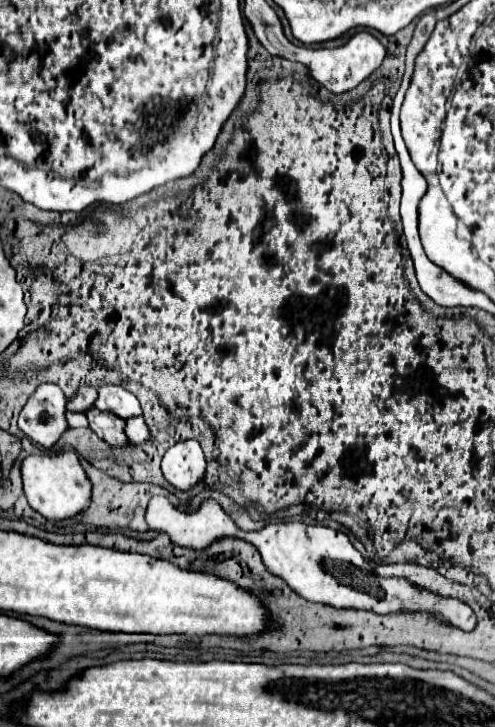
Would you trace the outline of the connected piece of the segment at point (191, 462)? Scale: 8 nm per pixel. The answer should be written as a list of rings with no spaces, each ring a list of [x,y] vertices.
[[[181,441],[167,449],[161,471],[165,479],[183,493],[193,491],[193,487],[205,477],[205,455],[197,441]]]

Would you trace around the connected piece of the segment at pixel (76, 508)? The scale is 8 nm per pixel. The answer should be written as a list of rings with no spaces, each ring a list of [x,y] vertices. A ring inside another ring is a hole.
[[[75,451],[57,455],[31,455],[21,465],[23,491],[29,505],[49,521],[63,521],[79,515],[91,503],[91,485]]]

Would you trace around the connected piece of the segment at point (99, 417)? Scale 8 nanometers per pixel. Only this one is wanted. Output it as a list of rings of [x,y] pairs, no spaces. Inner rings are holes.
[[[99,409],[87,411],[89,427],[107,443],[107,445],[127,445],[129,439],[125,435],[125,421],[113,413],[103,413]]]

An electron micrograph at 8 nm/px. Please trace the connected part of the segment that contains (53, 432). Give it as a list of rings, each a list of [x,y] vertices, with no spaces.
[[[41,385],[19,415],[19,429],[37,445],[51,449],[69,429],[65,423],[67,397],[57,385]]]

